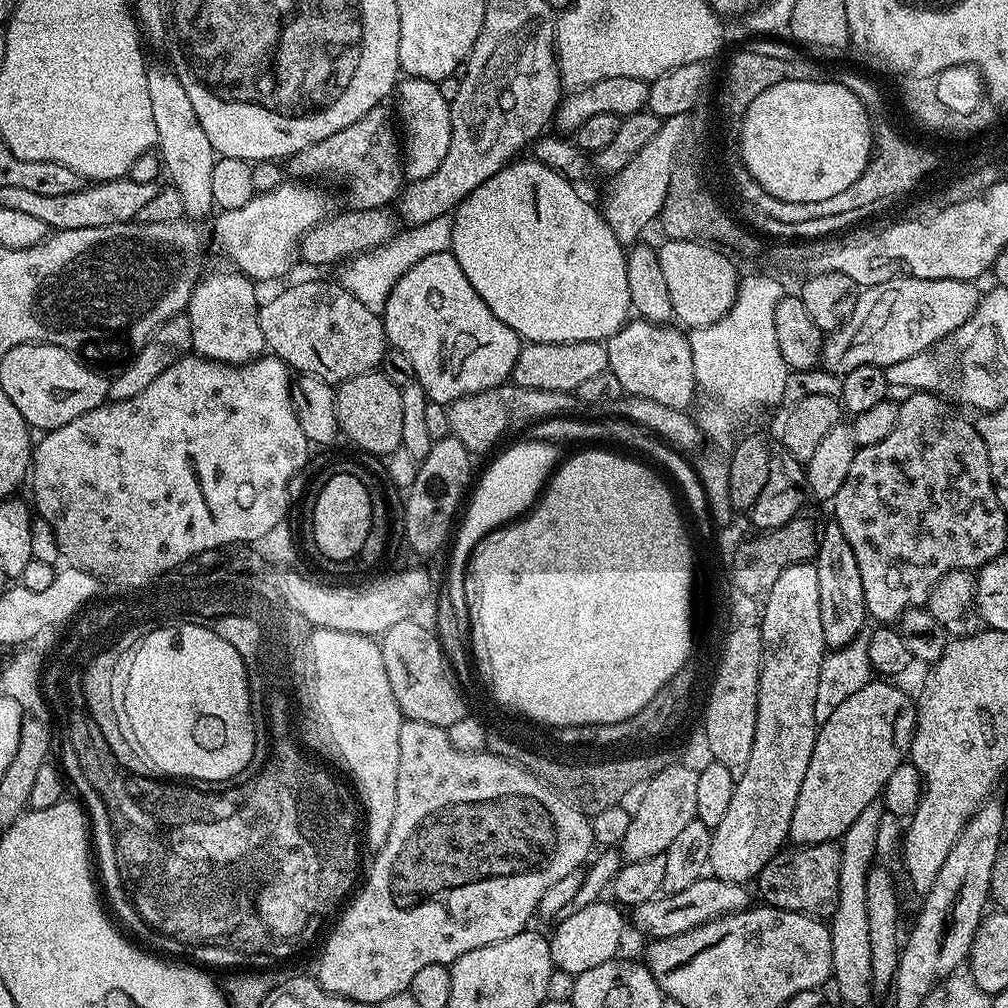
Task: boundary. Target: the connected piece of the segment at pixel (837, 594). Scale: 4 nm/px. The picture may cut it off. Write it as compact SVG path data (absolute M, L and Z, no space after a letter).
M828 522L818 540L818 551L814 563L818 570L818 598L822 610L822 634L829 649L837 649L855 639L865 631L864 620L869 619L868 607L864 601L862 574L850 550L850 542L834 522Z

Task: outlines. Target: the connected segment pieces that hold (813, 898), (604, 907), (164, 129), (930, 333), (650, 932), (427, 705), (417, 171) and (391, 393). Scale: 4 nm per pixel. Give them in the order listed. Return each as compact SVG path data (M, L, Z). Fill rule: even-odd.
M835 843L792 846L777 852L760 872L758 885L767 903L787 912L820 914L839 894L841 849ZM789 851L789 852L788 852Z
M597 902L590 906L582 906L582 910L578 910L578 914L570 914L570 918L559 921L555 926L556 933L550 936L550 954L552 955L552 963L559 971L569 972L570 975L578 977L586 970L594 970L594 966L602 966L602 962L613 959L617 955L616 952L620 948L620 939L624 936L624 920L626 924L626 916L624 916L619 907L615 903Z
M149 63L146 74L146 90L150 90L150 114L154 114L158 153L160 152L161 158L164 159L164 168L172 179L169 181L182 194L185 213L189 217L204 216L214 208L214 193L210 181L214 174L218 153L213 150L210 138L206 138L206 130L202 130L202 122L198 122L198 114L194 114L194 105L186 94L186 86L182 86L173 69L167 63L164 64Z
M895 276L893 280L863 289L854 314L825 339L823 367L837 374L871 364L885 369L894 362L929 351L935 340L947 341L975 315L982 299L982 292L976 287L970 280L919 280L917 276Z
M705 874L701 880L686 886L686 890L678 890L656 896L650 902L635 905L630 912L630 920L637 924L648 938L665 940L671 936L684 934L686 930L694 930L706 922L716 920L719 916L729 916L735 912L743 912L749 907L749 889L742 884L729 880L718 880L711 874Z
M416 618L395 623L382 635L379 646L382 654L382 661L385 662L386 675L390 680L390 687L394 698L400 707L400 712L404 720L414 722L426 722L430 726L438 726L447 730L454 723L463 720L469 715L468 700L464 697L464 692L460 689L460 680L456 677L456 672L452 669L452 664L448 661L448 656L444 653L445 645L436 635L431 627L419 624Z
M417 76L399 81L395 107L398 109L398 124L402 129L402 163L404 174L409 181L430 178L434 170L442 166L450 150L450 110L449 97L439 83L434 80L423 80ZM400 107L400 112L399 108Z
M383 371L367 372L349 380L341 380L336 388L336 413L339 416L340 431L349 436L360 448L373 452L381 458L387 457L402 445L402 394L401 388L394 386L390 378L384 376Z

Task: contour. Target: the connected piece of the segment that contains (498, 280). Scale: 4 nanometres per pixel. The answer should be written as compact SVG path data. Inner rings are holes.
M535 158L517 159L509 163L498 174L494 174L482 186L468 195L460 207L456 209L452 216L452 246L451 253L455 256L458 266L462 266L462 274L470 278L470 286L478 290L482 302L490 306L499 320L506 322L525 341L534 344L569 344L570 342L590 342L591 340L607 341L608 337L620 328L623 328L630 319L633 311L632 298L630 296L630 282L628 281L628 257L625 245L620 243L614 230L610 228L599 211L596 212L575 192L573 181L568 177L560 175L552 168L541 164Z

